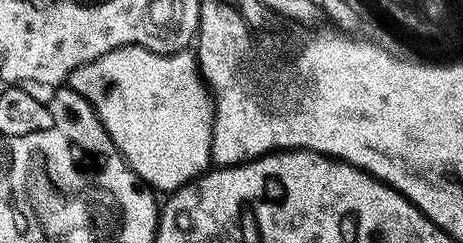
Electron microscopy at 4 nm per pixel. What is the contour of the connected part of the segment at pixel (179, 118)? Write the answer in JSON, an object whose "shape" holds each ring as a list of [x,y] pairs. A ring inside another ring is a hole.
{"shape":[[[127,44],[70,72],[68,86],[94,107],[126,165],[155,193],[176,192],[211,167],[214,105],[193,51],[165,56]]]}

